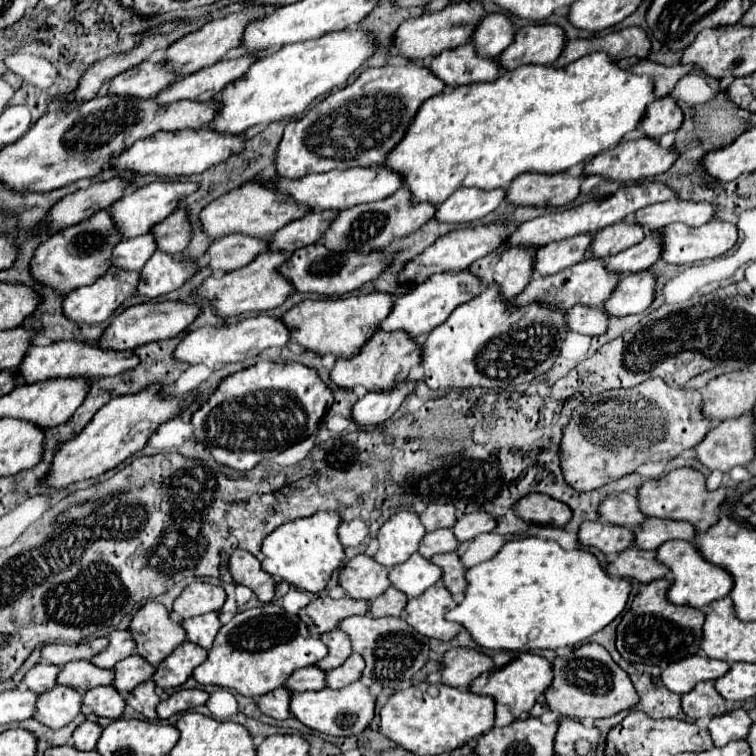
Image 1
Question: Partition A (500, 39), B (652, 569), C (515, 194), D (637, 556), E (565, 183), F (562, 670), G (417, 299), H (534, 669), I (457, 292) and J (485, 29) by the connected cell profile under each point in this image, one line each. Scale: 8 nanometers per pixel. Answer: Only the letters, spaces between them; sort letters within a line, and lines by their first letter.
A J
B D
C E
F
G I
H

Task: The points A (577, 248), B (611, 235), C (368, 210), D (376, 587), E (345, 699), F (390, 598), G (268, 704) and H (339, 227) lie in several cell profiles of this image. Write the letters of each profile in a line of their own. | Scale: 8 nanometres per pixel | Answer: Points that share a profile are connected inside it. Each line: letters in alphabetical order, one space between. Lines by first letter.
A
B
C H
D
E
F
G

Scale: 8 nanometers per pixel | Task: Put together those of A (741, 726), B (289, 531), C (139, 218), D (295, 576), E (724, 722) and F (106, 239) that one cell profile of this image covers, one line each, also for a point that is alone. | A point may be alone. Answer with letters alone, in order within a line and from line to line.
A E
B D
C
F

